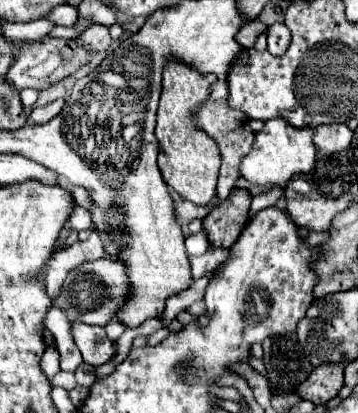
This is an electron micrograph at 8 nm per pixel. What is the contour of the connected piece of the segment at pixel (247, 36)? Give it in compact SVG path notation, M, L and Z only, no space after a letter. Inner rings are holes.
M251 20L249 24L245 24L245 28L241 30L241 46L243 48L253 48L257 36L265 30L267 30L267 26L263 26L259 20Z

